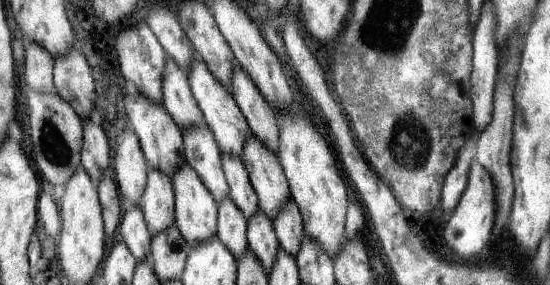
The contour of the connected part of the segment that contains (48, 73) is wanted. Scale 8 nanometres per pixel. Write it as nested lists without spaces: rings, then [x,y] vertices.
[[[28,44],[26,48],[26,82],[30,89],[45,95],[54,95],[54,58],[39,44]]]

